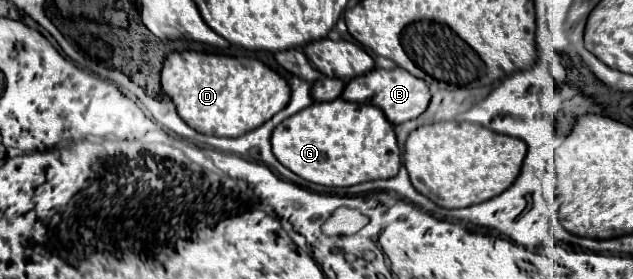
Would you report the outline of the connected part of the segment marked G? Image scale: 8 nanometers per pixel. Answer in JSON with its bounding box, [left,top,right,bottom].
[271,99,401,187]

